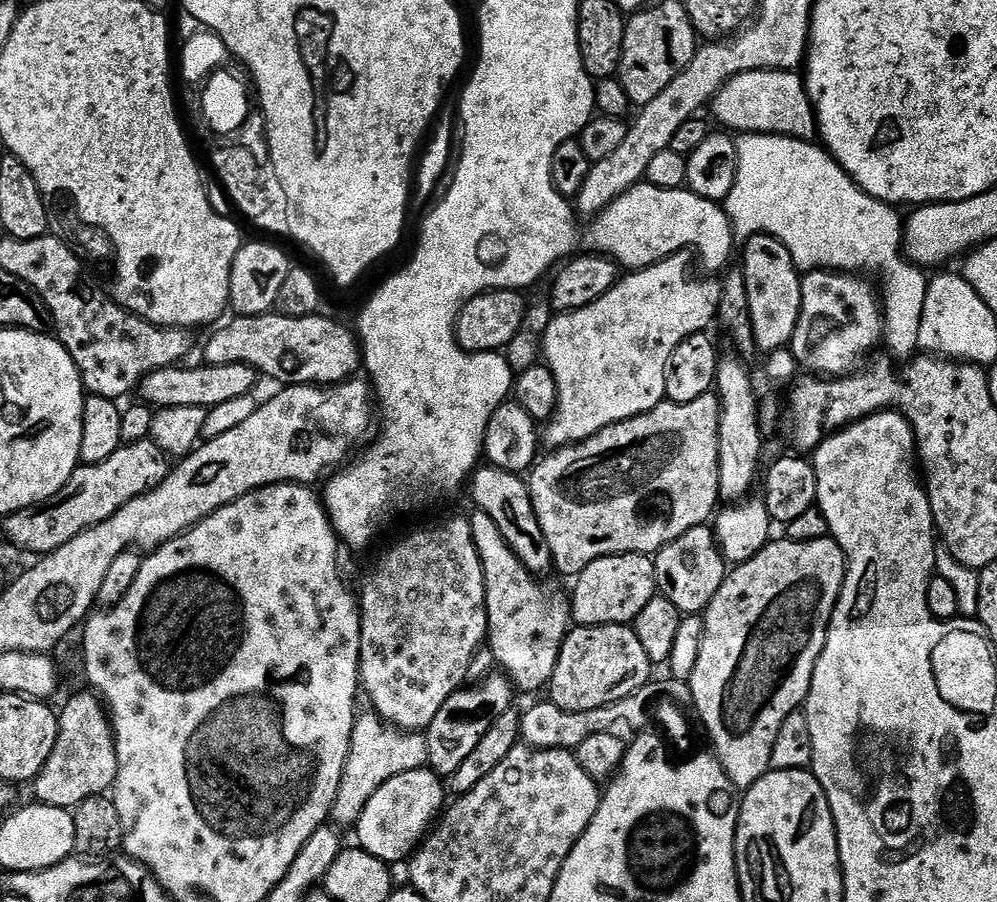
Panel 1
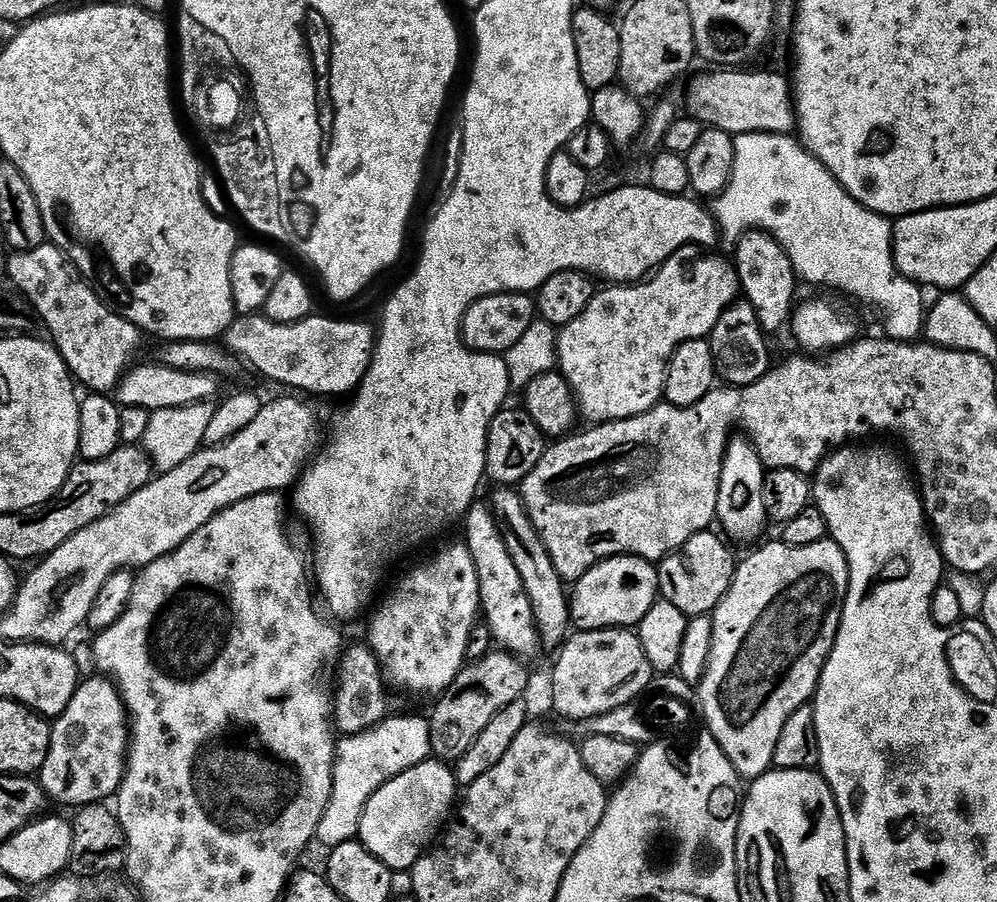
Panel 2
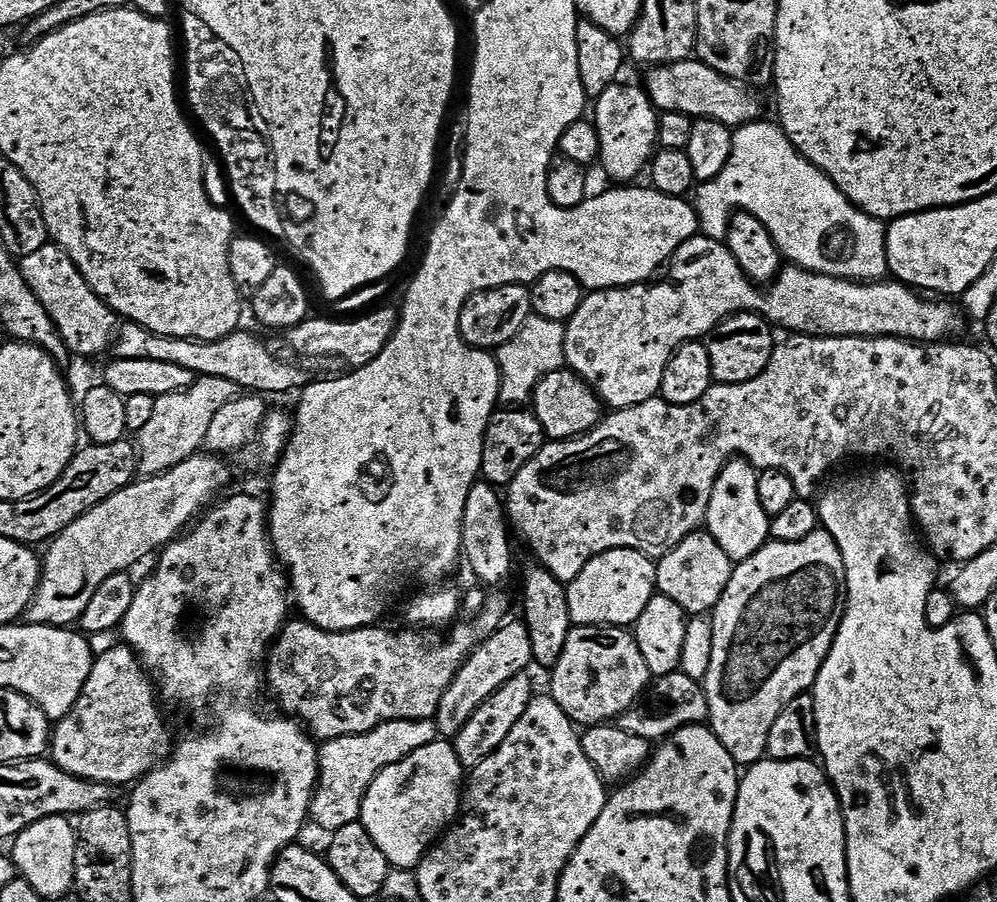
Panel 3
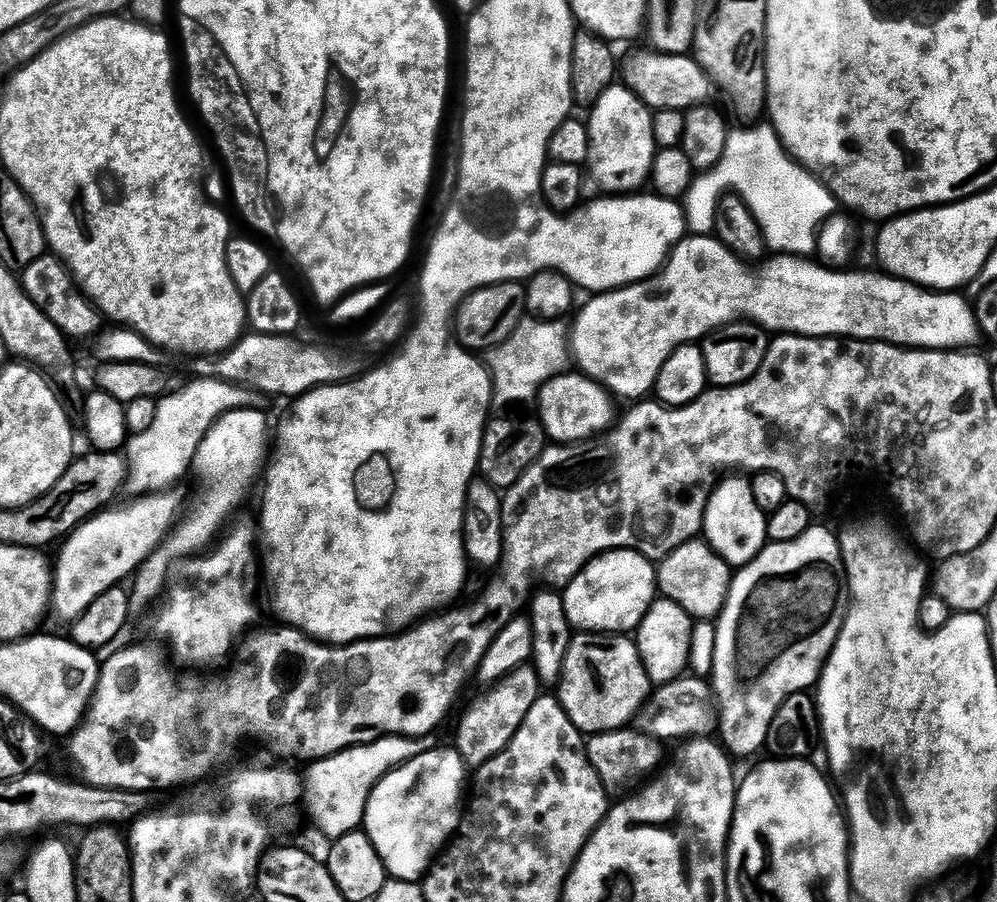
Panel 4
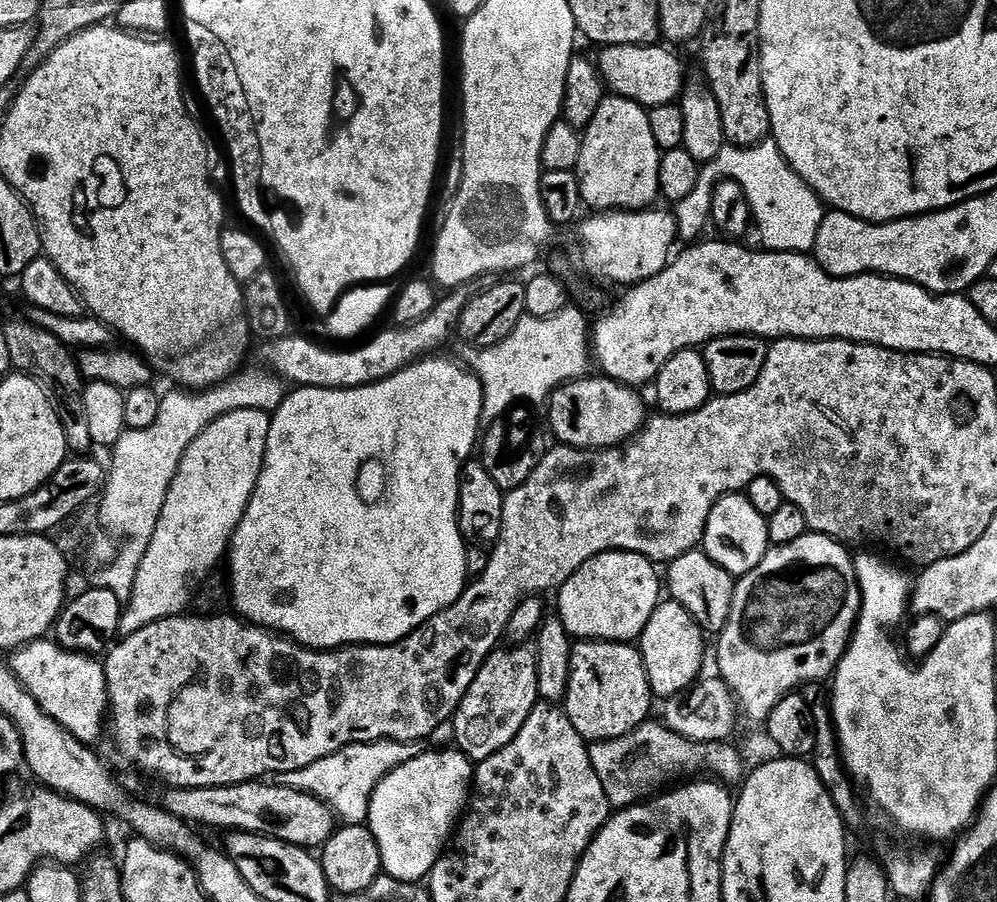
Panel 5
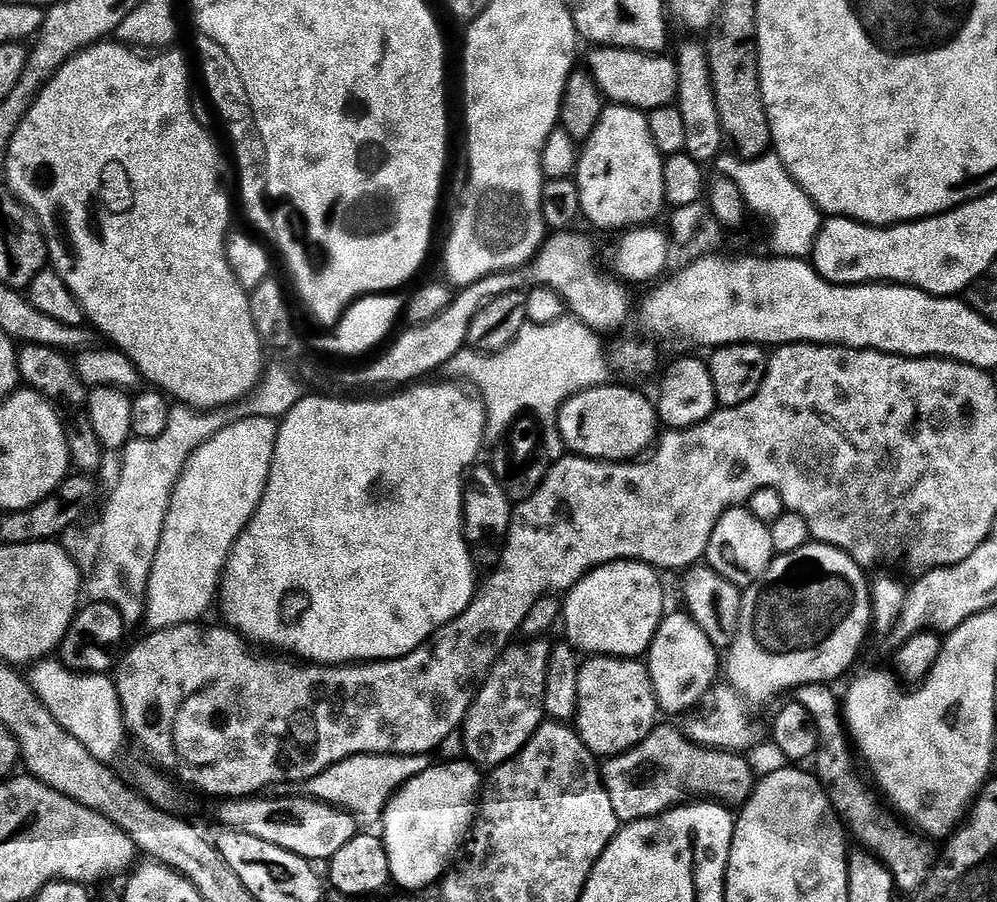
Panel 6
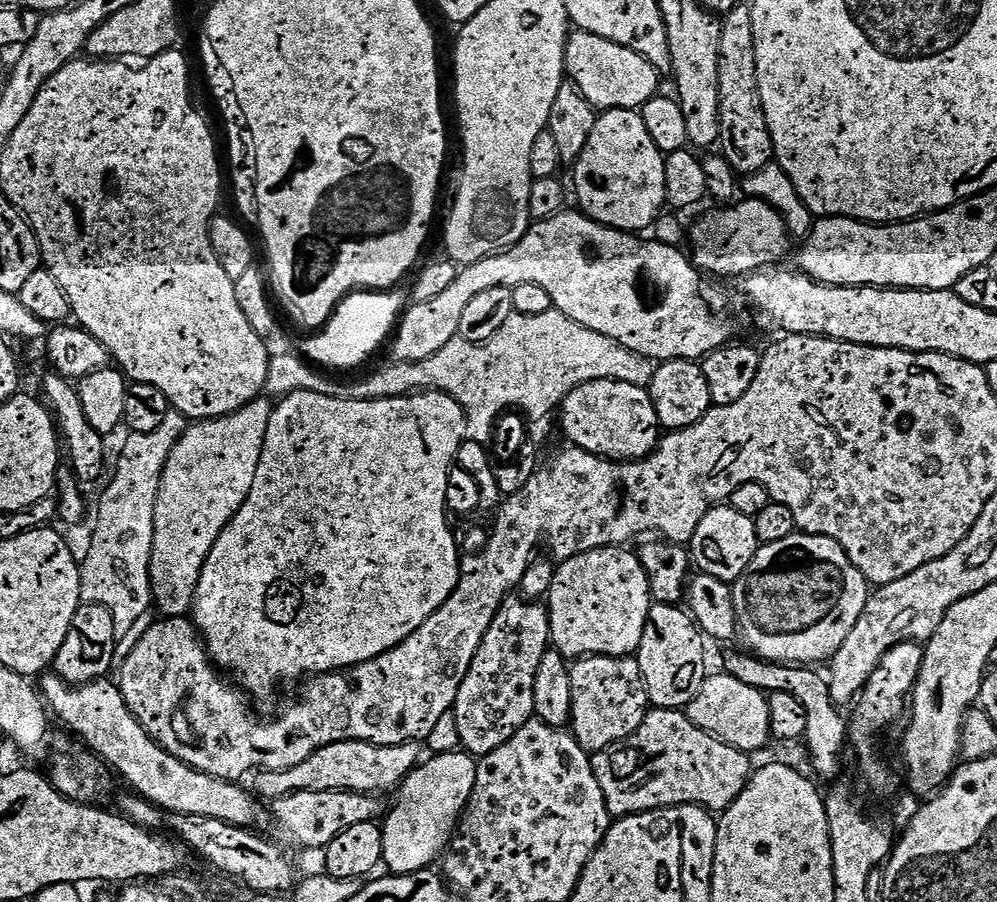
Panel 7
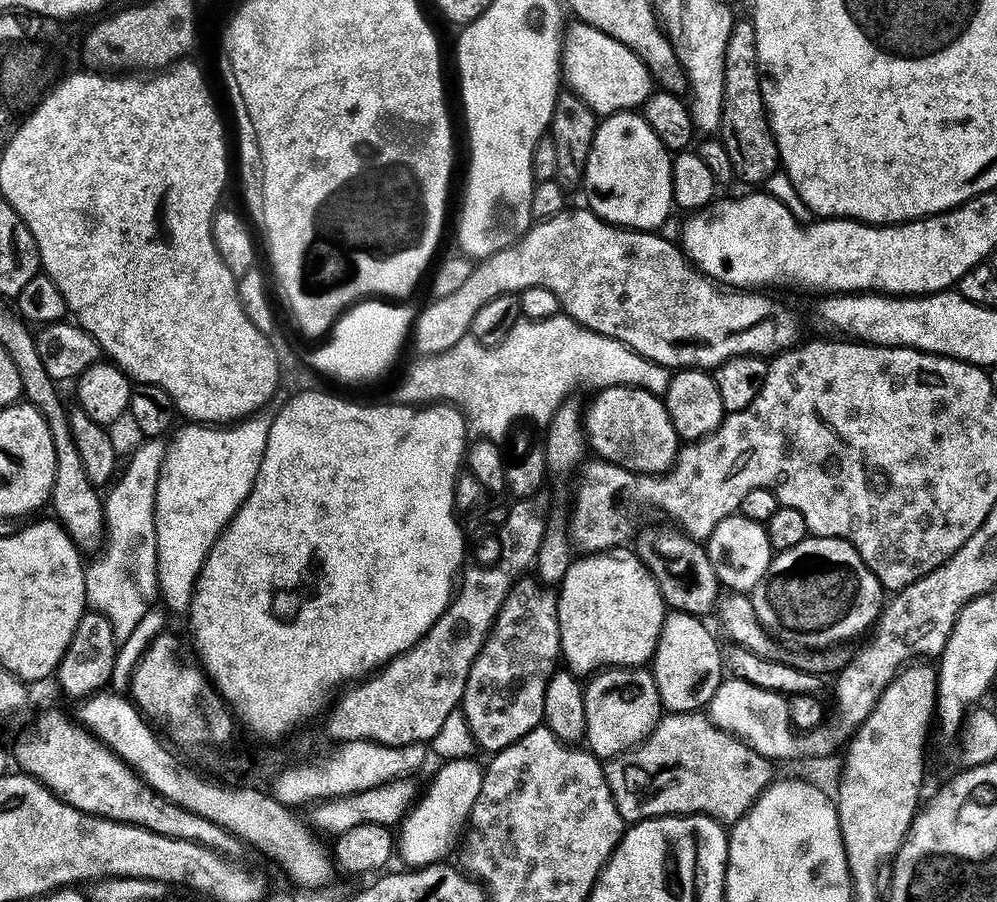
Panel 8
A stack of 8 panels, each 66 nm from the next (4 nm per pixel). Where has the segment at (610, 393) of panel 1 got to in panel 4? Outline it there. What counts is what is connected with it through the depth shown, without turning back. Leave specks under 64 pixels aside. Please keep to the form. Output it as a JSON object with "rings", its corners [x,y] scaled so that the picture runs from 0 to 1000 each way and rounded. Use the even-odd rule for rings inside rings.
{"rings":[[[691,261],[675,275],[666,296],[653,310],[642,310],[629,319],[619,319],[617,324],[595,327],[591,331],[594,334],[582,347],[577,347],[578,360],[575,358],[572,364],[572,390],[577,407],[619,440],[627,439],[634,443],[630,446],[638,446],[657,431],[660,415],[676,388],[686,381],[705,378],[718,365],[739,357],[760,359],[771,370],[884,377],[903,386],[971,388],[979,376],[984,376],[976,338],[972,334],[970,337],[959,324],[925,319],[883,299],[847,302],[851,299],[817,293],[814,286],[793,282],[774,282],[771,285],[767,293],[753,297],[749,287],[743,286],[717,261]]]}

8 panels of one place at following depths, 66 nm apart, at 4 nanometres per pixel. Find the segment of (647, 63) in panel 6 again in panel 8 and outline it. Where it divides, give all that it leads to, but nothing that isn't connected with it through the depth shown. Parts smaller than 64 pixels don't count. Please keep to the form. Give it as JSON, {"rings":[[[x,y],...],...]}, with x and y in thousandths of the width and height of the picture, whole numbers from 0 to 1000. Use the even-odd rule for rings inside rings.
{"rings":[[[581,24],[575,25],[575,31],[571,30],[569,34],[565,37],[564,40],[564,84],[568,90],[569,96],[570,93],[575,103],[581,106],[582,110],[588,112],[590,116],[594,120],[595,124],[598,125],[599,130],[609,131],[612,129],[618,127],[620,124],[632,124],[638,121],[641,121],[647,112],[650,111],[650,108],[654,105],[656,101],[656,90],[654,84],[650,81],[650,74],[647,73],[637,60],[635,60],[631,53],[628,51],[624,51],[624,47],[620,47],[616,42],[612,42],[608,38],[604,38],[604,33],[600,33],[599,31],[593,31],[590,27],[584,27]]]}

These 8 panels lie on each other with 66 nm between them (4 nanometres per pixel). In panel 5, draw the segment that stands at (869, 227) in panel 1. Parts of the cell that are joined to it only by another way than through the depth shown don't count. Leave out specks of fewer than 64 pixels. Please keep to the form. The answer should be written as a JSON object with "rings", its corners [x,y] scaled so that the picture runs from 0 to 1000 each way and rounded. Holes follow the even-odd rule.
{"rings":[[[773,153],[753,162],[727,162],[711,182],[703,185],[700,206],[696,206],[690,218],[684,220],[684,224],[676,231],[678,256],[683,267],[698,268],[703,265],[702,256],[714,238],[714,214],[727,197],[737,200],[746,212],[750,227],[754,229],[757,252],[762,252],[767,276],[803,282],[817,276],[818,261],[828,238],[827,227],[812,205],[787,180],[778,156]],[[794,252],[798,252],[798,266],[790,266],[794,262]]]}

